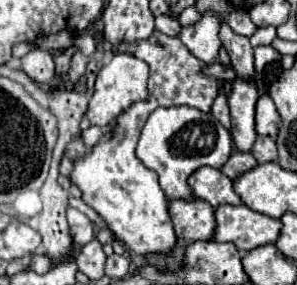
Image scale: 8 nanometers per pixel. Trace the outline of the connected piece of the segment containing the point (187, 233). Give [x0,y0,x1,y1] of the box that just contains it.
[169,199,215,241]

